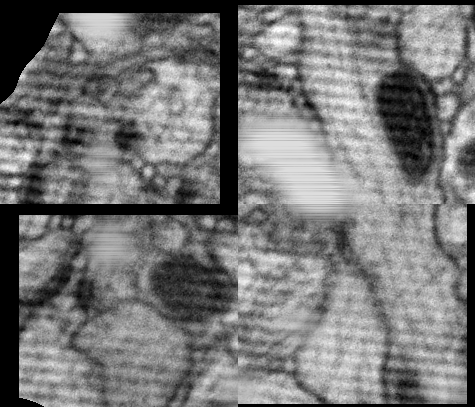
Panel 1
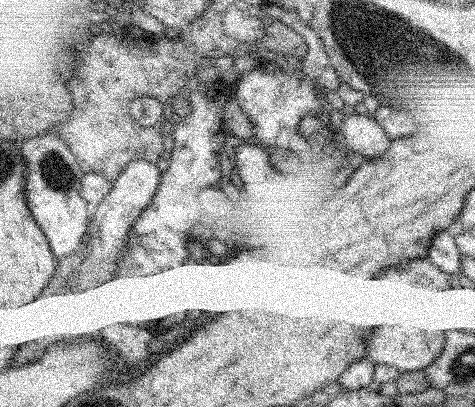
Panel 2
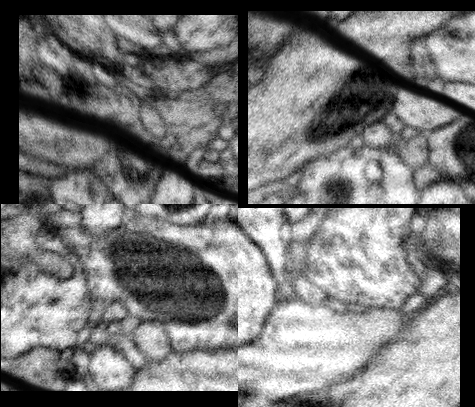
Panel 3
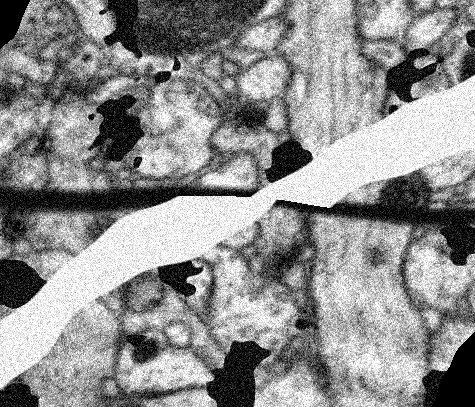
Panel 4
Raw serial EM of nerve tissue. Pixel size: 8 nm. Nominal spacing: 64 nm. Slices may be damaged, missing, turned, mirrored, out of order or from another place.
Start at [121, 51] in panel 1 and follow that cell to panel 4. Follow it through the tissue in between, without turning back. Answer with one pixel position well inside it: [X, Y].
[97, 20]

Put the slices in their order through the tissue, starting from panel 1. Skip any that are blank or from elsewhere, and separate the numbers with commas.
1, 3, 4, 2

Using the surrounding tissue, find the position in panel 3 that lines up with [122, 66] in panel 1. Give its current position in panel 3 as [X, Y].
[72, 247]

